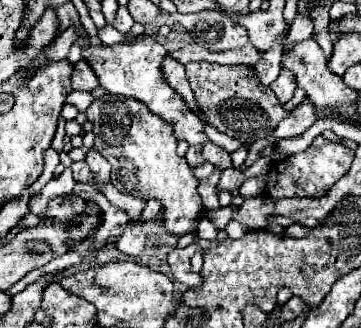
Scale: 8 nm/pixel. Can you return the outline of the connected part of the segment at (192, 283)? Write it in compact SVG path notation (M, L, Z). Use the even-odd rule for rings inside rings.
M192 243L192 245L184 247L184 249L172 247L172 251L168 255L168 265L170 265L172 273L174 273L174 279L180 281L180 283L184 283L186 287L198 287L198 285L202 285L202 275L194 273L190 269L190 257L196 251L200 251L200 245Z

